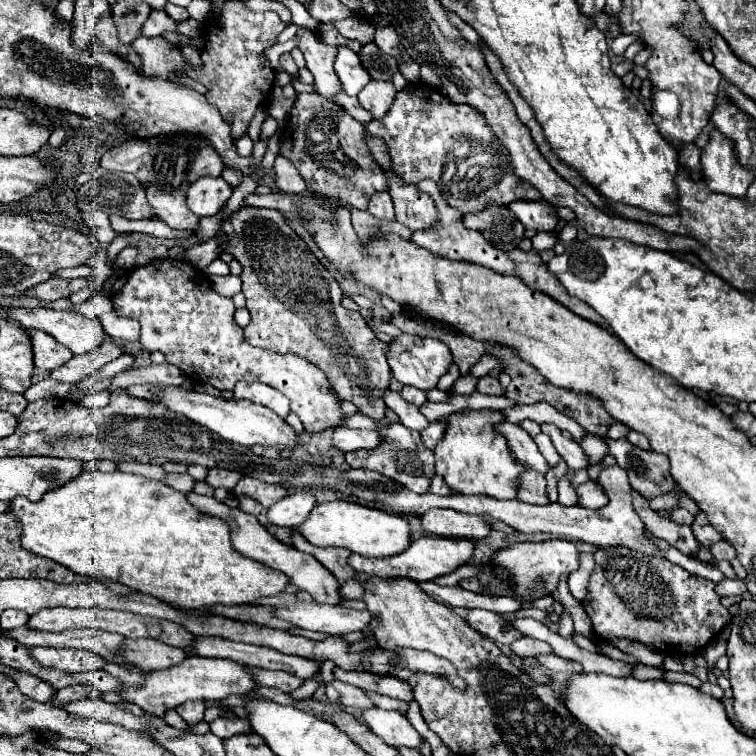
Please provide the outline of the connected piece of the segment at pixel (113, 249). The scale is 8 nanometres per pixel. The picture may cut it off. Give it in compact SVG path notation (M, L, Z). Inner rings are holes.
M128 233L120 234L122 236L117 236L113 239L112 243L108 247L107 255L108 261L110 261L110 265L114 264L114 261L117 255L122 251L125 247L129 245L129 235Z

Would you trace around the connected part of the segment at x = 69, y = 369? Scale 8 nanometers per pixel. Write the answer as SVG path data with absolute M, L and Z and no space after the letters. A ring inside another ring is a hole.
M106 341L100 345L100 349L94 349L92 353L86 353L86 355L74 355L68 363L60 365L60 369L52 369L50 379L74 385L80 379L98 371L102 365L120 357L122 353L124 353L124 347L118 347L112 341Z

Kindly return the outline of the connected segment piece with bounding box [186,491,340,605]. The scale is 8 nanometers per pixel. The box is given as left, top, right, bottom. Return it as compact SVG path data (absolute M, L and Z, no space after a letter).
M188 493L186 495L190 505L196 507L200 513L204 515L212 515L212 517L218 517L218 519L224 519L230 527L230 535L232 535L232 547L234 551L240 551L244 557L250 557L250 559L256 559L272 569L278 569L282 571L290 583L294 583L298 589L304 589L308 591L316 601L328 601L328 603L340 603L340 595L338 595L338 581L332 573L328 573L324 569L324 565L318 565L318 561L308 555L308 553L302 553L290 545L284 545L280 543L276 537L272 537L260 523L256 517L240 511L240 509L230 509L228 505L216 501L214 497L208 497L208 495L198 495L198 493Z

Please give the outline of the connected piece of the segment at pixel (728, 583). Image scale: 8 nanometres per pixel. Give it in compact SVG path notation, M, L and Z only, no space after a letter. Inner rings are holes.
M722 579L716 585L718 595L742 595L746 593L746 583L744 581L732 581L732 579Z

